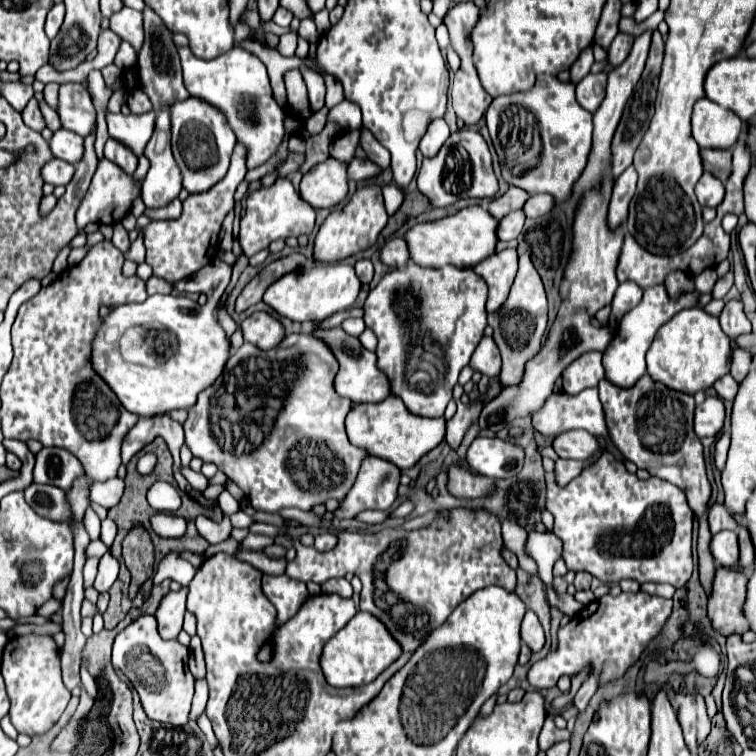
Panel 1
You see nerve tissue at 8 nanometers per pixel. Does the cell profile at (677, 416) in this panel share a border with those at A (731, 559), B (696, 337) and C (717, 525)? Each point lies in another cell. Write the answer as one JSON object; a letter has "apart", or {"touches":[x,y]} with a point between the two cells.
{"A":{"touches":[710,549]},"B":{"touches":[668,385]},"C":{"touches":[708,521]}}

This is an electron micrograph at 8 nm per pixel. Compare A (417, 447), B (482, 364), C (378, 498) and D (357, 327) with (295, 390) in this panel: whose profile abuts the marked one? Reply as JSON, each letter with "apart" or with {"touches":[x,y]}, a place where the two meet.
{"A":{"touches":[347,434]},"B":"apart","C":{"touches":[355,479]},"D":"apart"}

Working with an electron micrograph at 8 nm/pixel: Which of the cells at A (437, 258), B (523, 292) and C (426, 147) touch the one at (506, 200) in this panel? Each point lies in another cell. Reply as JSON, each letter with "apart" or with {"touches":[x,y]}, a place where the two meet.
{"A":{"touches":[491,213]},"B":"apart","C":"apart"}

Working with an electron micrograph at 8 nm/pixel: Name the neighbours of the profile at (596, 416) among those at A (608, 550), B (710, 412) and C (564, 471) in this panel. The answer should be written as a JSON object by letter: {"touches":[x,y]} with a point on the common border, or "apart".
{"A":{"touches":[613,456]},"B":"apart","C":"apart"}

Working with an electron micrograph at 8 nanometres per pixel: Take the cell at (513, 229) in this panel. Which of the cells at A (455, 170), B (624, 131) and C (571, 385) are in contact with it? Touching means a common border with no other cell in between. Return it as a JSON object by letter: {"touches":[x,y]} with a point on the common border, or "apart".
{"A":"apart","B":"apart","C":"apart"}

